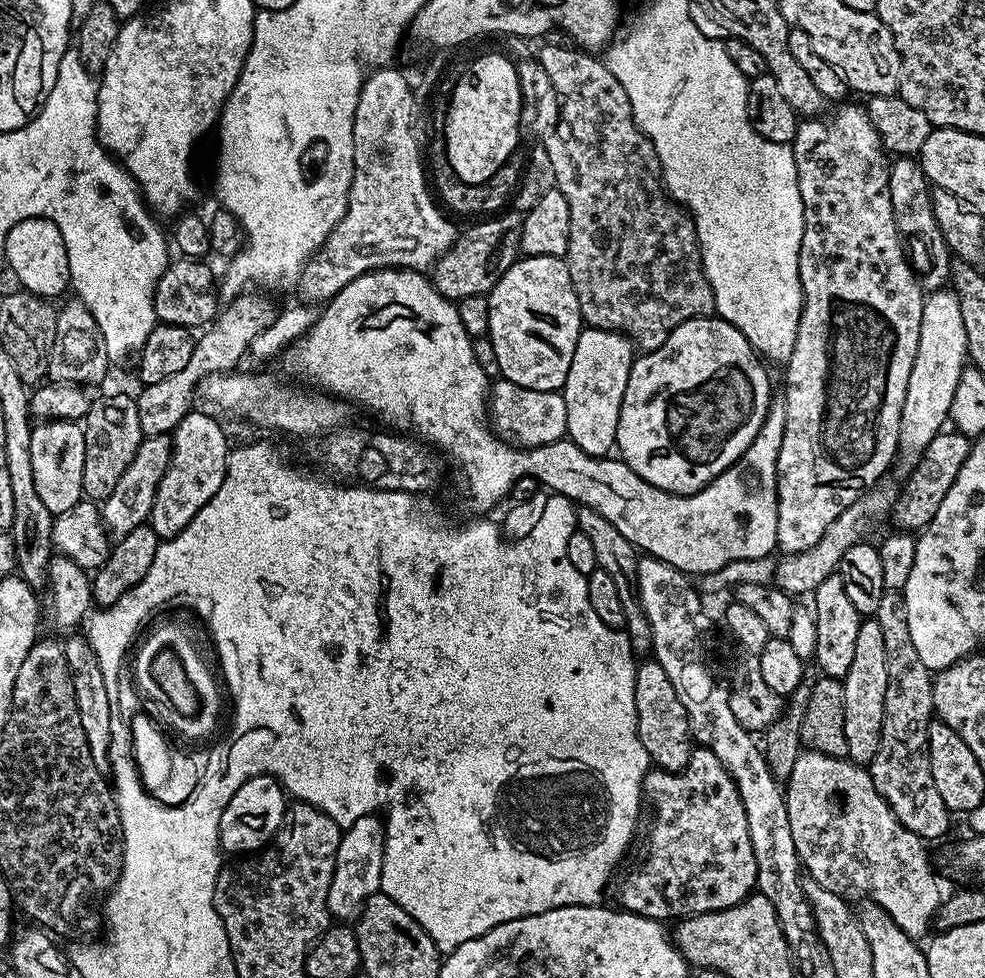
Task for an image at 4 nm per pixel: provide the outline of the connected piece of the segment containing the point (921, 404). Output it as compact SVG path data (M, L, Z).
M952 290L931 293L924 301L920 319L918 354L914 358L914 370L910 370L910 382L906 386L906 402L902 402L902 422L898 430L898 442L894 470L907 477L918 466L926 446L934 442L937 434L949 423L954 402L954 390L968 360L966 330L962 326L960 298Z

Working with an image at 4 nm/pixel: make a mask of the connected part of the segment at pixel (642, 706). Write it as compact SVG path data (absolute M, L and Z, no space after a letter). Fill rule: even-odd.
M644 658L637 663L636 681L634 682L634 706L638 714L638 738L642 738L642 746L646 746L649 761L659 771L681 772L690 762L690 754L694 747L690 722L686 718L686 706L678 699L674 685L666 670L655 658Z

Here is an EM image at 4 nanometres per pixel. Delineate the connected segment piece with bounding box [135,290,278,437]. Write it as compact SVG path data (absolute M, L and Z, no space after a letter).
M259 291L241 292L217 315L211 327L203 333L205 336L201 335L197 339L194 354L190 354L190 362L186 362L183 370L178 370L178 374L162 382L146 384L139 389L140 396L135 397L135 402L138 406L138 422L142 422L145 437L167 436L175 432L178 422L182 422L182 418L193 411L192 399L198 396L198 386L203 385L206 376L216 376L220 372L230 372L241 367L240 359L249 355L254 338L258 338L264 328L269 328L278 315L278 308L256 292Z

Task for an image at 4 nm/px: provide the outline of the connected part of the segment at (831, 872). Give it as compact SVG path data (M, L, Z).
M801 751L798 762L794 762L794 770L788 775L784 801L790 814L790 834L794 838L798 858L811 880L831 892L840 892L848 887L856 892L865 892L867 899L886 910L886 914L890 914L892 921L906 935L913 938L929 935L928 927L933 927L942 899L940 884L928 857L929 845L898 822L894 810L890 810L882 794L878 794L867 767L839 756Z

